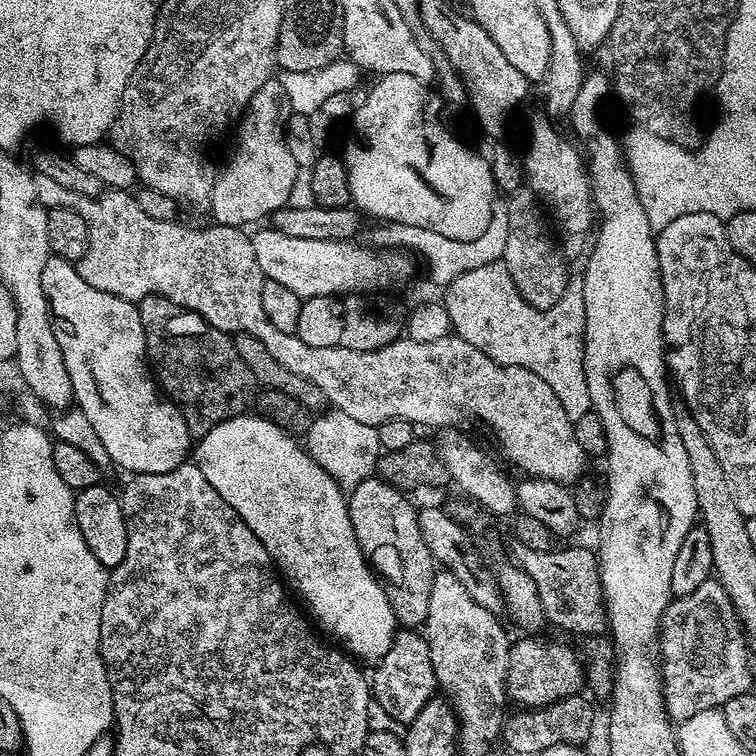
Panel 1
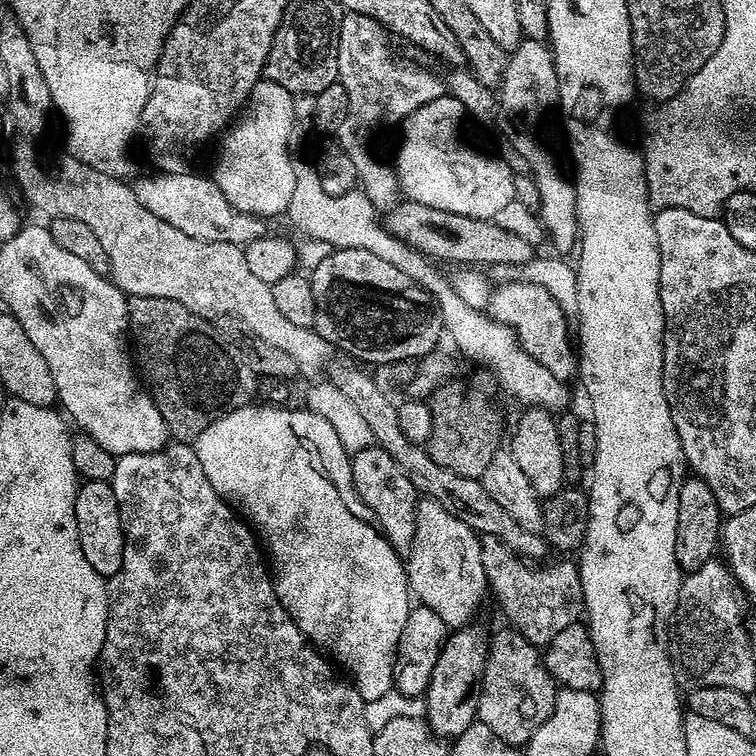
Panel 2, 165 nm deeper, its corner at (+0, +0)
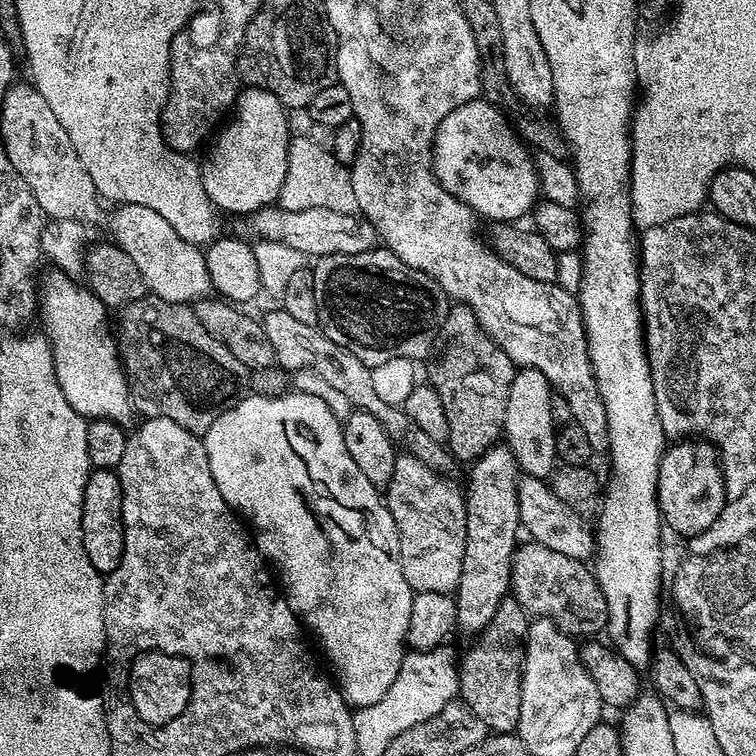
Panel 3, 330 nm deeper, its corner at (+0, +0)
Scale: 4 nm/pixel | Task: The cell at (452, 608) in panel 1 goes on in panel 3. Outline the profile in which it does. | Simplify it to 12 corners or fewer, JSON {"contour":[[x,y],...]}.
{"contour":[[397,455],[386,503],[413,593],[455,593],[465,497]]}

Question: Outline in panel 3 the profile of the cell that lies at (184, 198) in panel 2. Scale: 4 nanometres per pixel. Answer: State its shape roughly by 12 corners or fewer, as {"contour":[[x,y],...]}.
{"contour":[[259,208],[247,217],[257,241],[305,258],[362,254],[376,227],[330,209]]}

